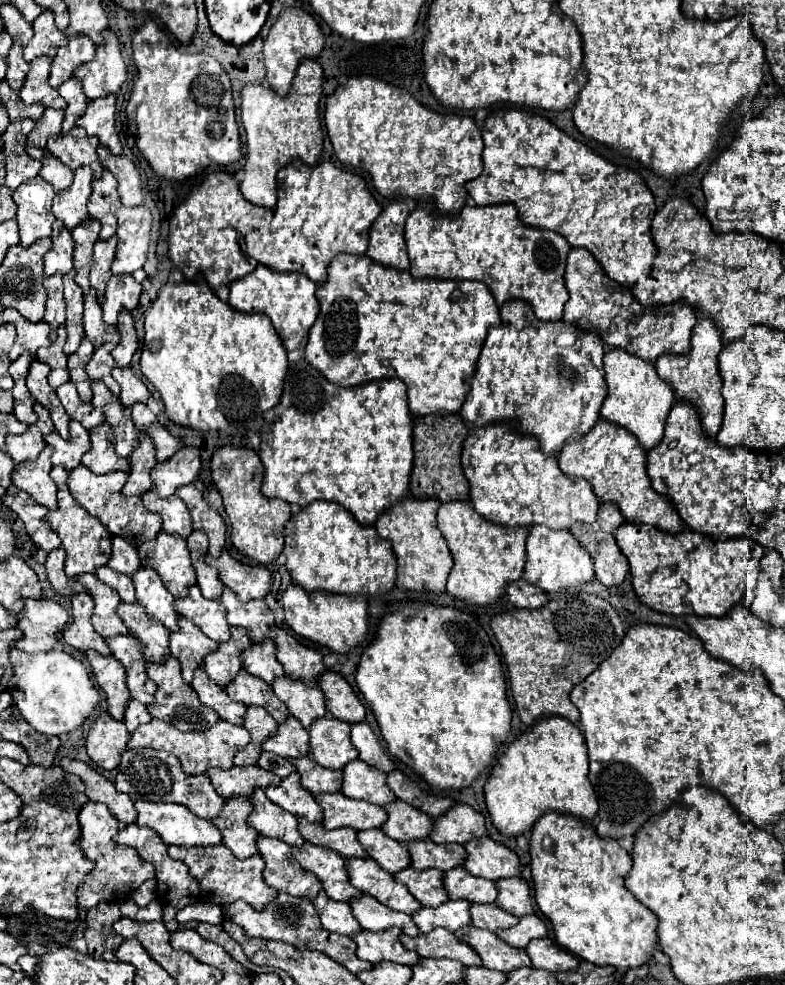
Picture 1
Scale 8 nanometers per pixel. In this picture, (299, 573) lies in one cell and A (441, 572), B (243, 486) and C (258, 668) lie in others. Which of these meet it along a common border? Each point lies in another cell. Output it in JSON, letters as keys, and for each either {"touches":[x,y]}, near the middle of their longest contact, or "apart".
{"A":{"touches":[390,547]},"B":{"touches":[283,535]},"C":"apart"}

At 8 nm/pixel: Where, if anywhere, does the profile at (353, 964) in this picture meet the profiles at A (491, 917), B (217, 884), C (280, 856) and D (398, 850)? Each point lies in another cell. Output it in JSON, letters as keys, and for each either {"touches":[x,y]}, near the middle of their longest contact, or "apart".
{"A":"apart","B":{"touches":[249,904]},"C":{"touches":[294,896]},"D":"apart"}

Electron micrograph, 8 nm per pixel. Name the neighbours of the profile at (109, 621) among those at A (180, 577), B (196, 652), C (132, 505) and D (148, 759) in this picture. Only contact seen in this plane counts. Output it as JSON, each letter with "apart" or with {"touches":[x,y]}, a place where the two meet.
{"A":"apart","B":"apart","C":"apart","D":"apart"}

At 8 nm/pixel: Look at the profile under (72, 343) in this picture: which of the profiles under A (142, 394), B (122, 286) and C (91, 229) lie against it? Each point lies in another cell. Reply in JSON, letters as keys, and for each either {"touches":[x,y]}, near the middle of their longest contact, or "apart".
{"A":"apart","B":"apart","C":{"touches":[76,282]}}

